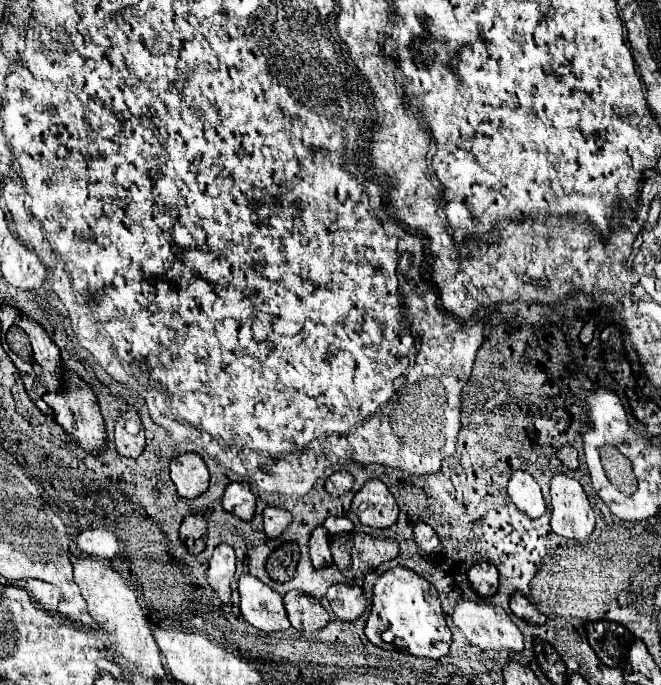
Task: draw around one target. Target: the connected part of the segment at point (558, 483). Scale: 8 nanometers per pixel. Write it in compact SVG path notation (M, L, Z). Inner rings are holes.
M562 473L552 477L552 531L568 539L584 539L594 531L594 511L582 485Z

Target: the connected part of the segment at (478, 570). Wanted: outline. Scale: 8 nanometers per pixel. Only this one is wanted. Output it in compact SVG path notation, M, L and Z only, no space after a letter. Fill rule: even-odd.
M474 563L466 571L466 579L472 587L472 591L480 597L492 597L498 591L498 569L492 563Z

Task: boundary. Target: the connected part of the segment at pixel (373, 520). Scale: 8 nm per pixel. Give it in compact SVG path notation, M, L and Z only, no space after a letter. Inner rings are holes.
M378 479L368 481L354 497L352 509L372 529L388 529L398 519L398 505L392 493L384 493L384 483Z

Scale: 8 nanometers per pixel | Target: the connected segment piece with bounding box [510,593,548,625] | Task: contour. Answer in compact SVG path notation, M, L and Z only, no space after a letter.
M514 593L510 597L510 609L512 609L512 613L516 617L520 617L520 619L532 623L532 625L544 625L548 621L546 615L542 615L540 611L536 611L536 607L524 595L520 595L520 593Z

